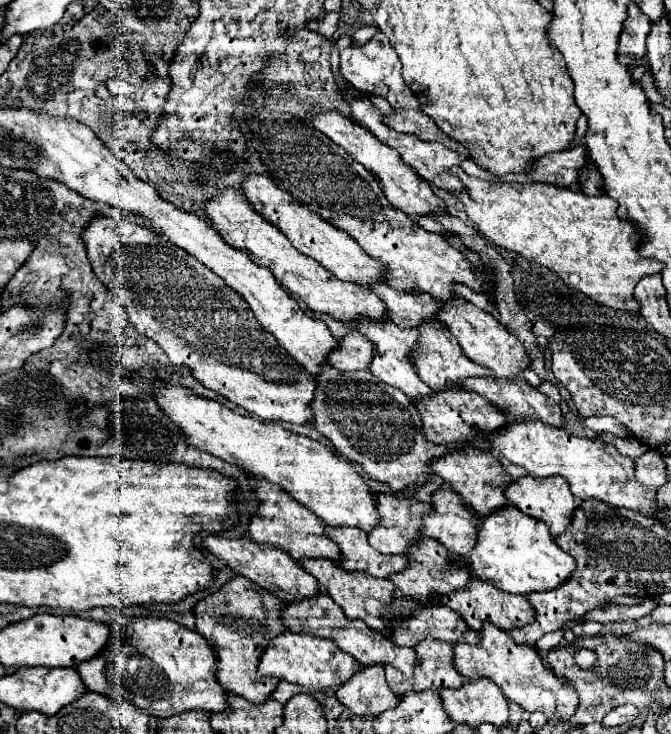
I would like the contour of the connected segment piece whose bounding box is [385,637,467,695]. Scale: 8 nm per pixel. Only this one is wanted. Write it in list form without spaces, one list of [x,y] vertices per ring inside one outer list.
[[[425,639],[421,645],[415,647],[417,657],[421,657],[419,665],[415,667],[415,673],[411,679],[405,679],[403,673],[399,673],[393,667],[385,667],[387,683],[393,693],[405,695],[407,691],[427,691],[427,689],[459,689],[465,685],[465,677],[455,669],[453,663],[453,645],[445,645],[445,641],[437,639]]]

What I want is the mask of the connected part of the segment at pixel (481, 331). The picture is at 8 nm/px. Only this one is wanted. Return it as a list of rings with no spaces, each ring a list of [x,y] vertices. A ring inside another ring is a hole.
[[[453,297],[453,299],[445,301],[443,305],[445,307],[439,311],[437,319],[455,335],[463,353],[471,361],[491,369],[495,377],[519,377],[521,369],[525,369],[525,365],[531,365],[531,359],[525,353],[523,343],[513,333],[509,333],[503,323],[499,323],[495,317],[491,317],[491,313],[477,309],[473,303],[459,299],[459,297]]]

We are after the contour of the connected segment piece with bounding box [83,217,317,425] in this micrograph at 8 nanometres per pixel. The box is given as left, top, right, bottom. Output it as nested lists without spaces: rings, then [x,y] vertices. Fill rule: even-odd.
[[[95,217],[83,231],[83,241],[89,253],[95,275],[113,293],[115,301],[129,313],[129,321],[143,335],[153,339],[173,365],[187,365],[193,377],[211,391],[221,393],[231,403],[259,415],[263,421],[287,421],[307,425],[313,421],[311,401],[317,381],[253,317],[247,301],[229,289],[221,277],[207,269],[201,261],[173,245],[165,235],[129,223],[123,217]]]

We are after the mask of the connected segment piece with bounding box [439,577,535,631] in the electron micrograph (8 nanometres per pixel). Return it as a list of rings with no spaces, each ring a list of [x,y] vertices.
[[[471,579],[469,587],[465,591],[457,591],[457,593],[449,593],[447,599],[439,599],[443,605],[451,607],[453,611],[461,613],[461,617],[465,619],[465,623],[473,629],[473,631],[481,631],[483,623],[489,621],[493,625],[497,625],[503,631],[513,631],[519,629],[523,625],[529,625],[535,621],[535,609],[529,605],[527,597],[521,595],[511,595],[511,593],[501,593],[501,589],[479,581],[479,579]]]

